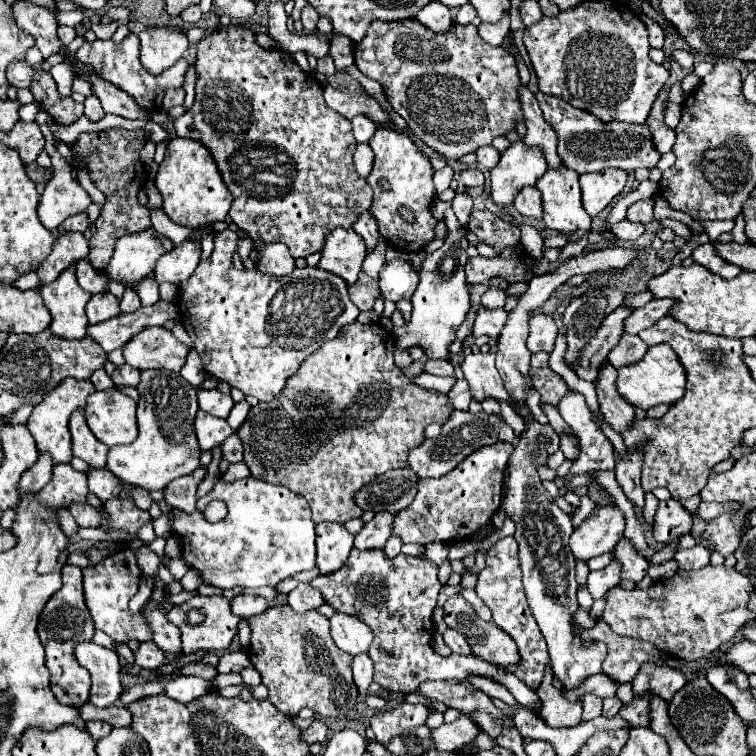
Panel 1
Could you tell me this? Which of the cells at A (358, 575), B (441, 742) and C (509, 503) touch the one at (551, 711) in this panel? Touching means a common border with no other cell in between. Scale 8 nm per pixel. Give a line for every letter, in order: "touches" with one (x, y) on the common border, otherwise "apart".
A: touches (539, 697)
B: apart
C: touches (552, 669)

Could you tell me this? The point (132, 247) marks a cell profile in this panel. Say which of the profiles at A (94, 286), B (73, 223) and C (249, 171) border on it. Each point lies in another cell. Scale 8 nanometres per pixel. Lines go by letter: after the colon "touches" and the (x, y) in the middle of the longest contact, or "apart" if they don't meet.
A: touches (108, 274)
B: apart
C: apart

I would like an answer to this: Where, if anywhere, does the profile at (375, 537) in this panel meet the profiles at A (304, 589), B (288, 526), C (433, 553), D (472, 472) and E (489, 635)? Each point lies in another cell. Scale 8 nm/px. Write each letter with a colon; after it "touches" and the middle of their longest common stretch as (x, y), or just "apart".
A: apart
B: apart
C: apart
D: touches (393, 523)
E: apart

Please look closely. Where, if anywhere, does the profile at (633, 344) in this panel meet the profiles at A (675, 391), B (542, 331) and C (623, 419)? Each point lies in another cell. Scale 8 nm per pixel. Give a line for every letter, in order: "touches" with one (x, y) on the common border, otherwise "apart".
A: touches (634, 362)
B: apart
C: touches (612, 365)

